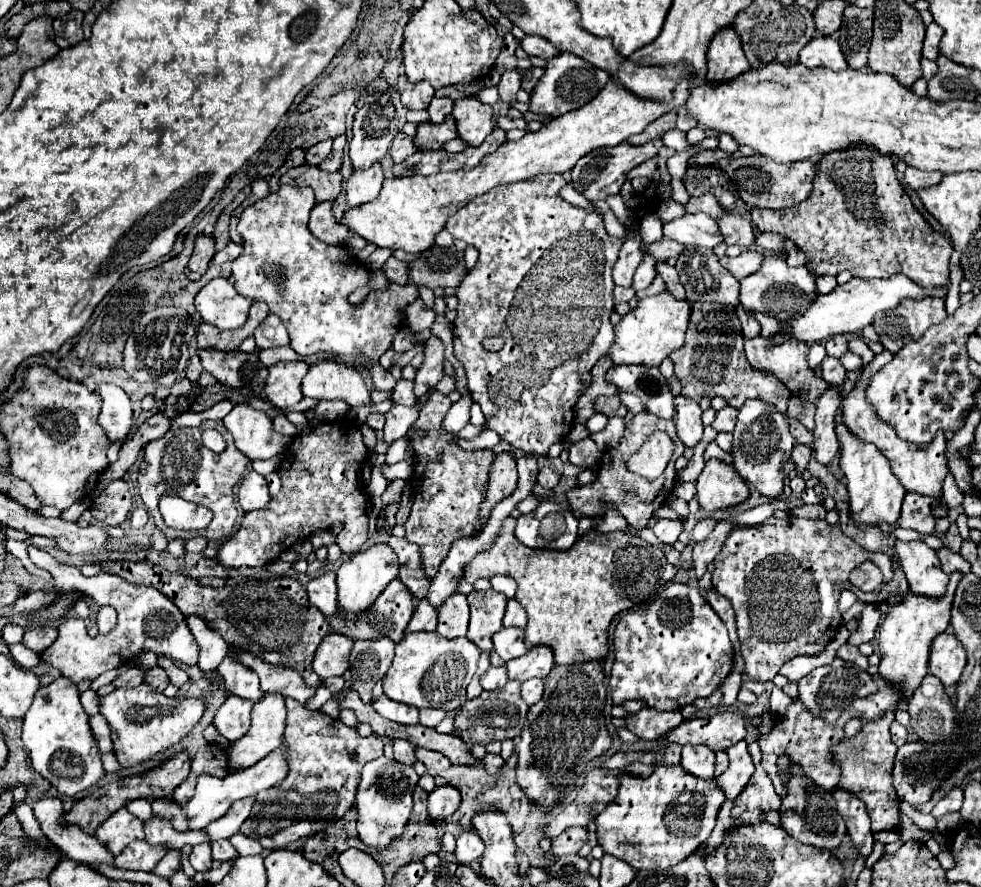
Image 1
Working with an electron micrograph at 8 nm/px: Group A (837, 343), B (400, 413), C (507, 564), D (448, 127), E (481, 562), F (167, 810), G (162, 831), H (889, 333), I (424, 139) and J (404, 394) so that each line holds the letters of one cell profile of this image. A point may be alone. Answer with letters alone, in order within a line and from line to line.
A
B
C E
D I
F
G
H
J

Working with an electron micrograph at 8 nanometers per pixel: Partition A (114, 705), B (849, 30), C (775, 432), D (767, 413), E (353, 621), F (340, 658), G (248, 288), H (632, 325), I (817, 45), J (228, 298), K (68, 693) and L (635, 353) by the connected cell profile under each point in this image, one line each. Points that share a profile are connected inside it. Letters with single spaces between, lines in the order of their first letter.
A
B
C D
E
F
G
H L
I
J
K

